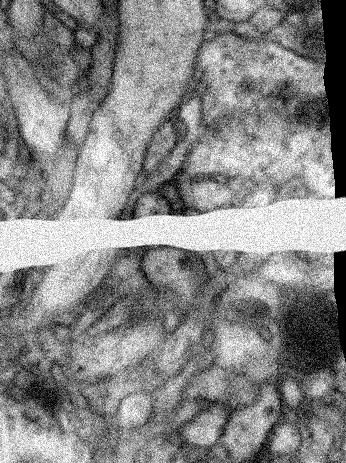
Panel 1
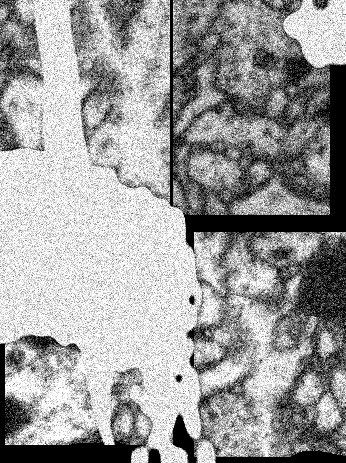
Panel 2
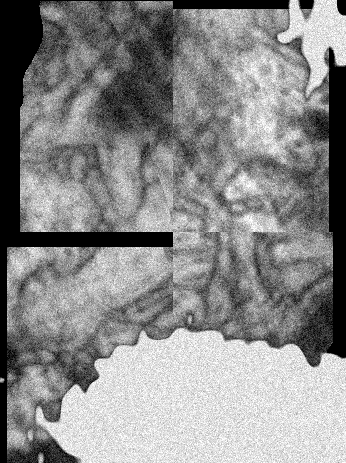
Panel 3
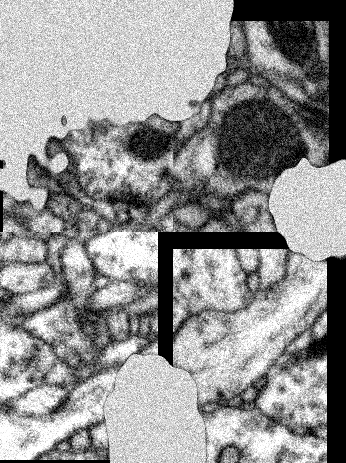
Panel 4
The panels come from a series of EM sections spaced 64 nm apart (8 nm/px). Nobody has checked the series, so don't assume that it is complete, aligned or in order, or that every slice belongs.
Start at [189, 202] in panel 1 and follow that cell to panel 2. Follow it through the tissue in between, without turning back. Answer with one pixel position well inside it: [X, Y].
[211, 170]

